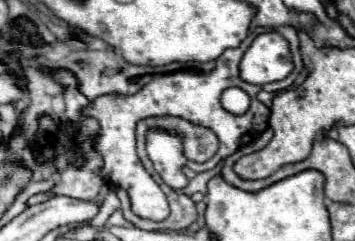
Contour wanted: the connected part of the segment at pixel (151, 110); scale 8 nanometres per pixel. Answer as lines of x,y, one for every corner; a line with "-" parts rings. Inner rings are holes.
290,25
281,26
279,27
279,32
285,39
288,39
294,64
294,69
288,75
288,79
276,81
276,83
268,83
264,87
250,85
250,83
242,81
238,77
238,63
240,63
244,51
250,47
252,39
258,33
264,31
264,27
256,27
240,43
240,47
224,51
224,55
220,55
216,67
210,73
174,71
174,73
166,73
166,75
154,75
154,79
150,83
146,83
134,95
100,95
100,99
96,99
96,103
88,105
88,111
84,111
84,115
92,115
94,119
100,121
100,135
96,135
96,151
100,151
100,157
104,159
104,171
100,171
100,175
104,175
104,179
108,183
112,183
114,187
122,187
128,193
132,211
138,217
144,217
144,219
150,219
150,221
164,221
168,217
168,213
170,213
166,195
162,193
158,183
146,173
146,169
142,167
142,163
138,159
138,153
136,153
136,123
140,119
160,117
160,115
176,115
176,117
188,119
194,125
202,125
202,127
212,129
216,133
216,137
220,139
220,149
208,163
220,163
222,159
226,159
228,155
238,151
242,145
248,145
252,139
256,139
268,127
270,109
264,103
260,103
256,99
256,95
258,95
260,89
278,91
278,89
290,87
294,83
294,79
298,77
298,73
302,71
302,57
300,57
300,45
296,29
290,27
-
228,87
240,87
252,99
250,109
244,115
240,115
240,117
234,117
234,115
226,113
224,109
220,109
220,103
218,103
220,95

